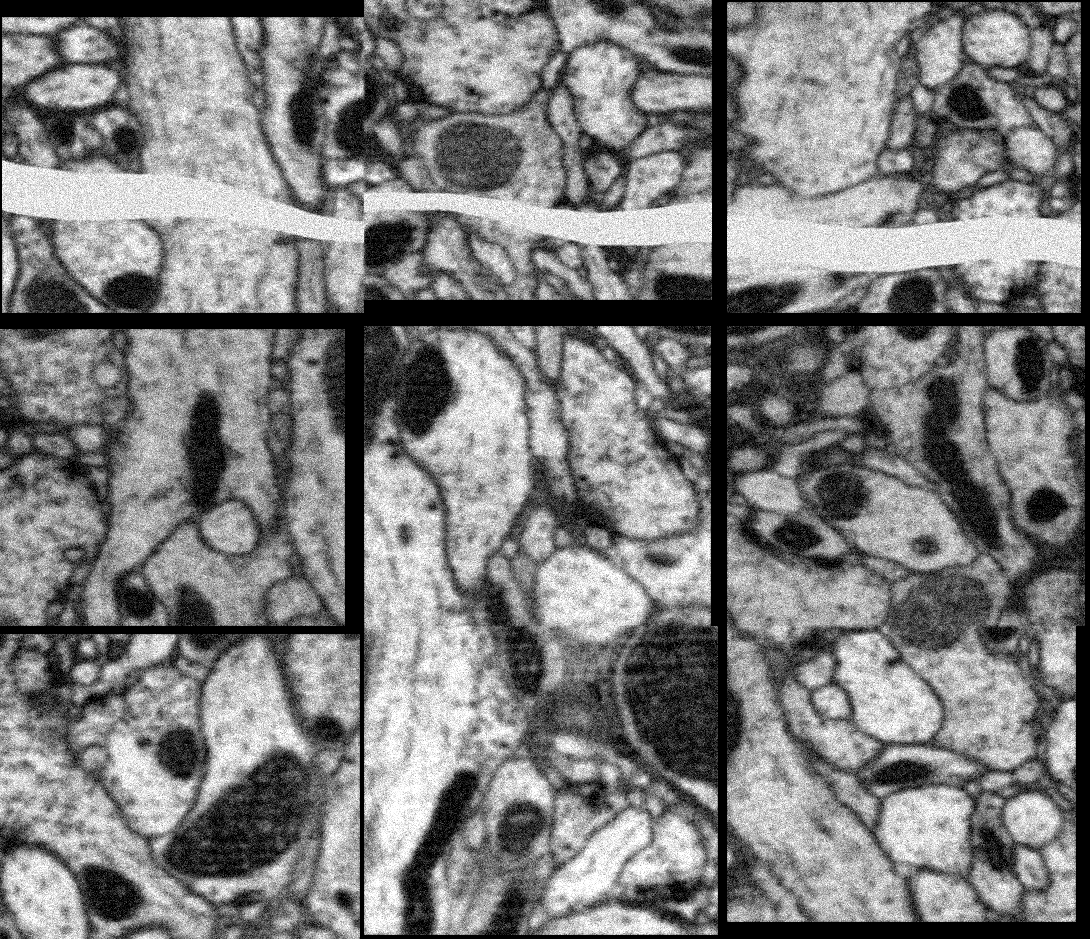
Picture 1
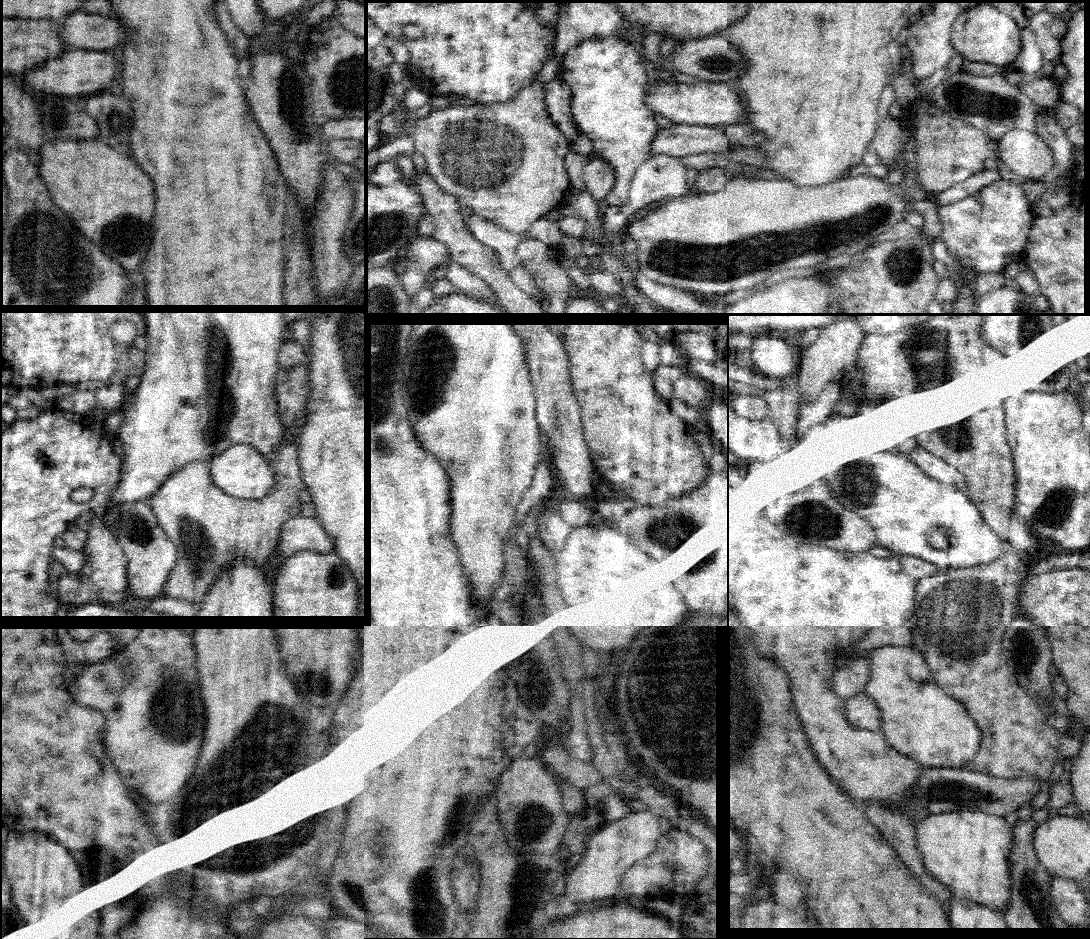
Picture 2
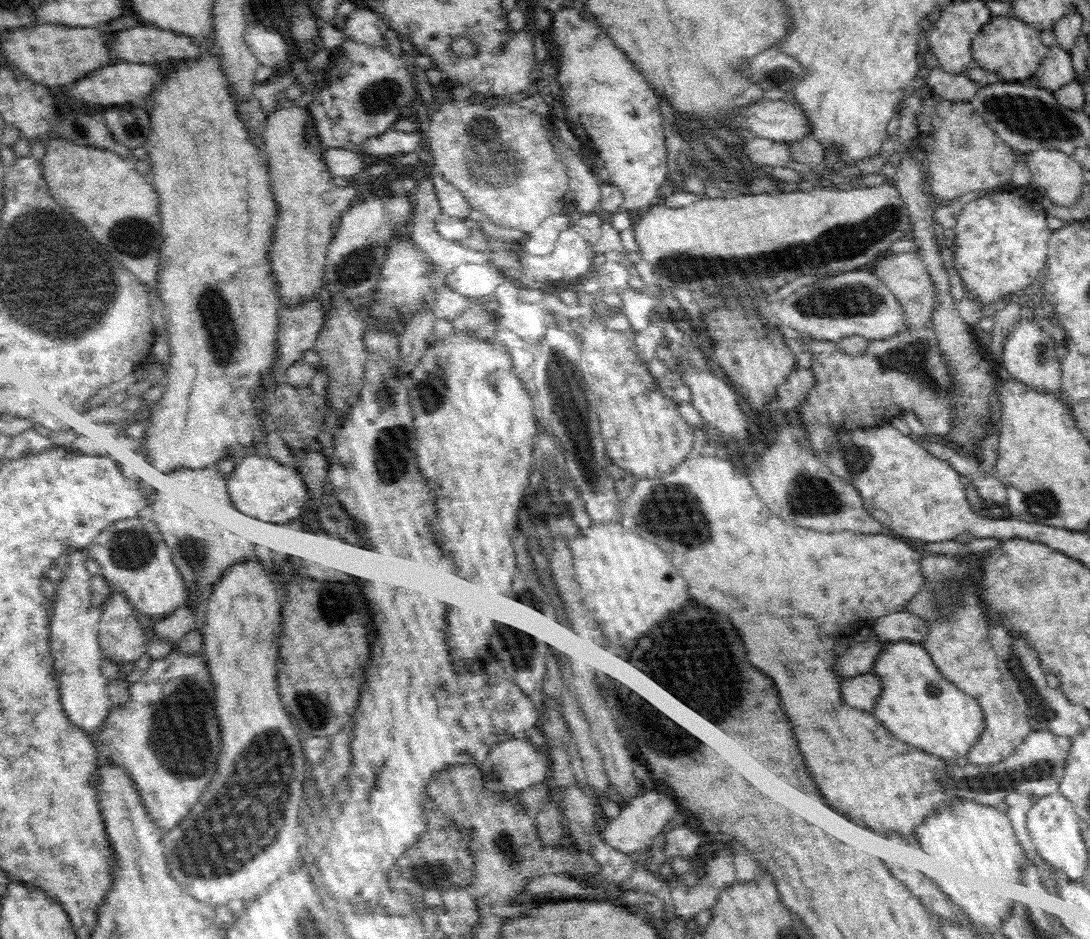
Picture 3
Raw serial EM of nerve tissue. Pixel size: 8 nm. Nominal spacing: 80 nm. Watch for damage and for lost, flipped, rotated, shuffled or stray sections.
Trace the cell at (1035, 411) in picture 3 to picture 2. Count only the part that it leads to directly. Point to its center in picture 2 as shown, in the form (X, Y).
(1059, 497)

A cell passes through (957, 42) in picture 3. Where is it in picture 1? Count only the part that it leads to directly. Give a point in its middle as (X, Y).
(941, 55)

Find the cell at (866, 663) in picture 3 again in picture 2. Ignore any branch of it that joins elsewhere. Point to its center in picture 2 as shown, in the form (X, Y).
(852, 679)

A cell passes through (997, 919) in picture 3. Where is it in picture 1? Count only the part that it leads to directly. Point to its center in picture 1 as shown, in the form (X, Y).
(930, 826)

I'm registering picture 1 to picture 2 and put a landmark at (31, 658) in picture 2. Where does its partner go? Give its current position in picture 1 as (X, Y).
(38, 698)

